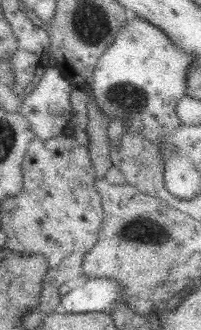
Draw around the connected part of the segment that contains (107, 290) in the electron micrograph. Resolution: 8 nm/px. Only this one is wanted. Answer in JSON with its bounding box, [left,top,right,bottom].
[59,278,123,313]

